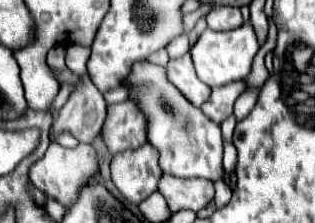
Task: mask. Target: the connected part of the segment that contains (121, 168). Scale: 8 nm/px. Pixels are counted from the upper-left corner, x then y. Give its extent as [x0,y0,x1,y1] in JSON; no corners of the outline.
[111,143,163,205]

